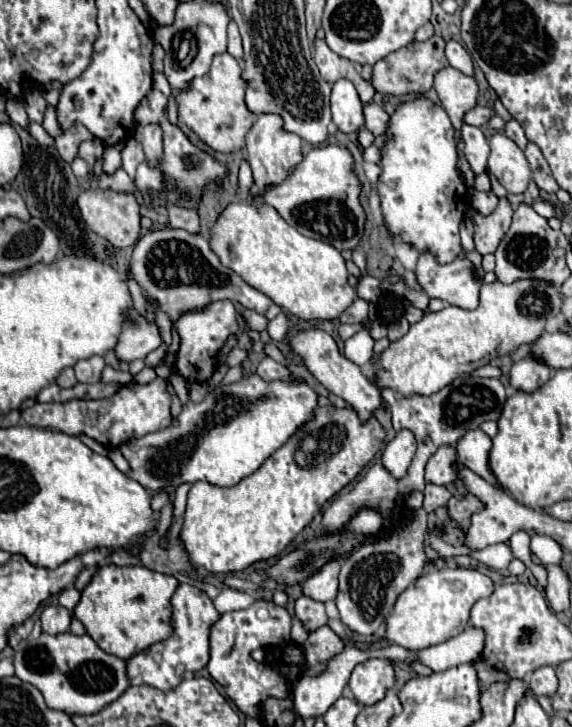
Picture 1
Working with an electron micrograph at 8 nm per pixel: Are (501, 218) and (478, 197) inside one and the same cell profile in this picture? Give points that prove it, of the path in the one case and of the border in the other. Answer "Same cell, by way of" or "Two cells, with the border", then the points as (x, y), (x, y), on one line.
Two cells, with the border (471, 208), (475, 209), (478, 213), (489, 215), (495, 211), (495, 208), (497, 208), (500, 199)

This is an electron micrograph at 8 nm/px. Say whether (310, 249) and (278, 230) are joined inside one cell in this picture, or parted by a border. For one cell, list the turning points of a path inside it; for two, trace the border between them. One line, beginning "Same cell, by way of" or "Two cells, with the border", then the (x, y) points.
Same cell, by way of (294, 239)

